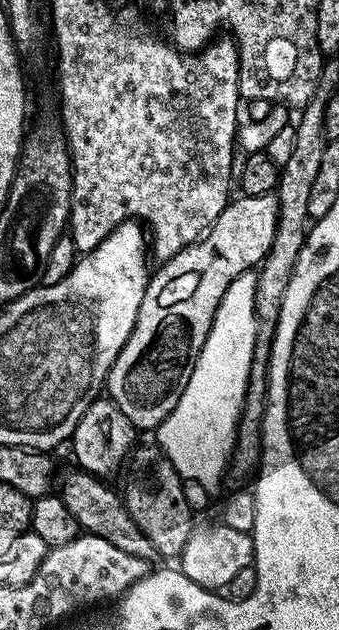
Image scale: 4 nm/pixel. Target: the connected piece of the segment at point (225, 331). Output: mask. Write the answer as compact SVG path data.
M252 272L238 276L230 288L226 288L206 344L202 344L202 352L194 364L194 372L190 372L186 392L182 392L174 412L154 431L159 449L164 451L180 477L198 481L209 492L215 491L220 481L225 481L232 445L236 442L236 424L248 391L256 343L255 295L256 274Z

